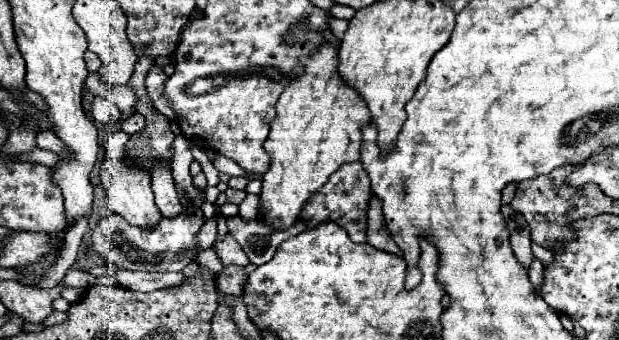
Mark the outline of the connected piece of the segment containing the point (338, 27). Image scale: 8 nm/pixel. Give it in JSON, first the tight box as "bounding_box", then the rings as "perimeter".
{"bounding_box":[329,18,349,40],"perimeter":[[[330,18],[329,19],[329,28],[334,34],[334,36],[341,40],[345,31],[348,28],[349,21],[344,19]]]}

